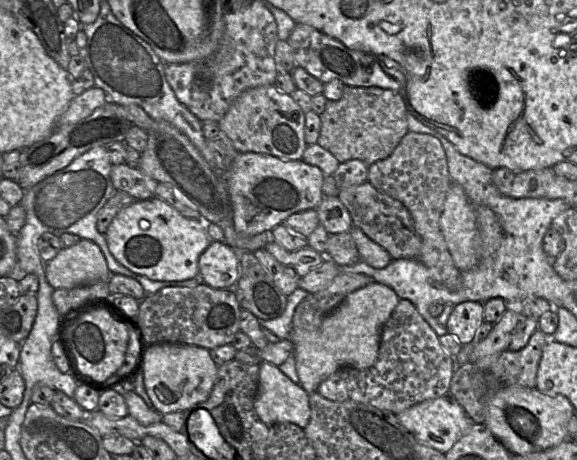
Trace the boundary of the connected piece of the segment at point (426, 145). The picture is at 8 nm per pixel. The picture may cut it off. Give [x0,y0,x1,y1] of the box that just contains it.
[367,131,462,290]

